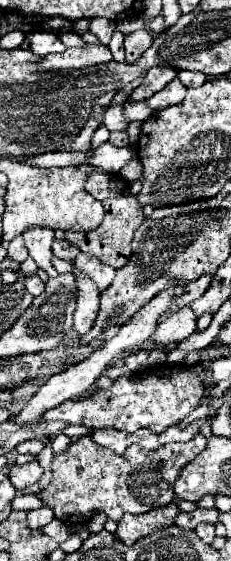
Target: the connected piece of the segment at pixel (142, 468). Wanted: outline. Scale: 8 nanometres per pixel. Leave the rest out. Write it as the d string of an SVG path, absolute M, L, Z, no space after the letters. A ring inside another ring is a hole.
M83 436L69 444L61 454L51 460L51 482L37 496L49 508L53 508L55 518L69 526L87 524L95 514L105 512L111 520L121 520L123 514L143 514L153 508L167 506L173 502L173 482L185 464L189 464L207 446L205 436L195 436L195 440L185 444L165 444L159 450L147 450L137 445L129 446L123 455L117 456L109 448L97 446L89 436Z

